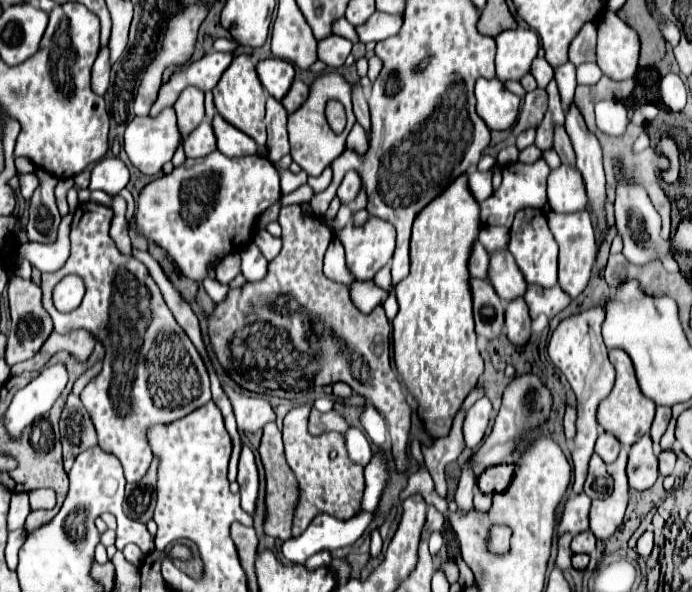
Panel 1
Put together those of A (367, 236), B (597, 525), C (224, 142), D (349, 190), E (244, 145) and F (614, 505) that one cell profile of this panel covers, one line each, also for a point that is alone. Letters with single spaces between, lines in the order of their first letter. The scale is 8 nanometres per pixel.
A
B F
C E
D

